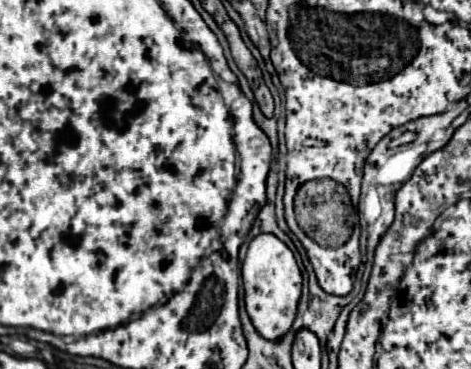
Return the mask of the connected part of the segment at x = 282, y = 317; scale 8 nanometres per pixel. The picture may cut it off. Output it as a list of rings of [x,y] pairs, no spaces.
[[[259,234],[251,240],[243,260],[243,290],[247,314],[263,338],[279,340],[291,328],[301,296],[301,282],[301,270],[285,242],[275,234]]]

